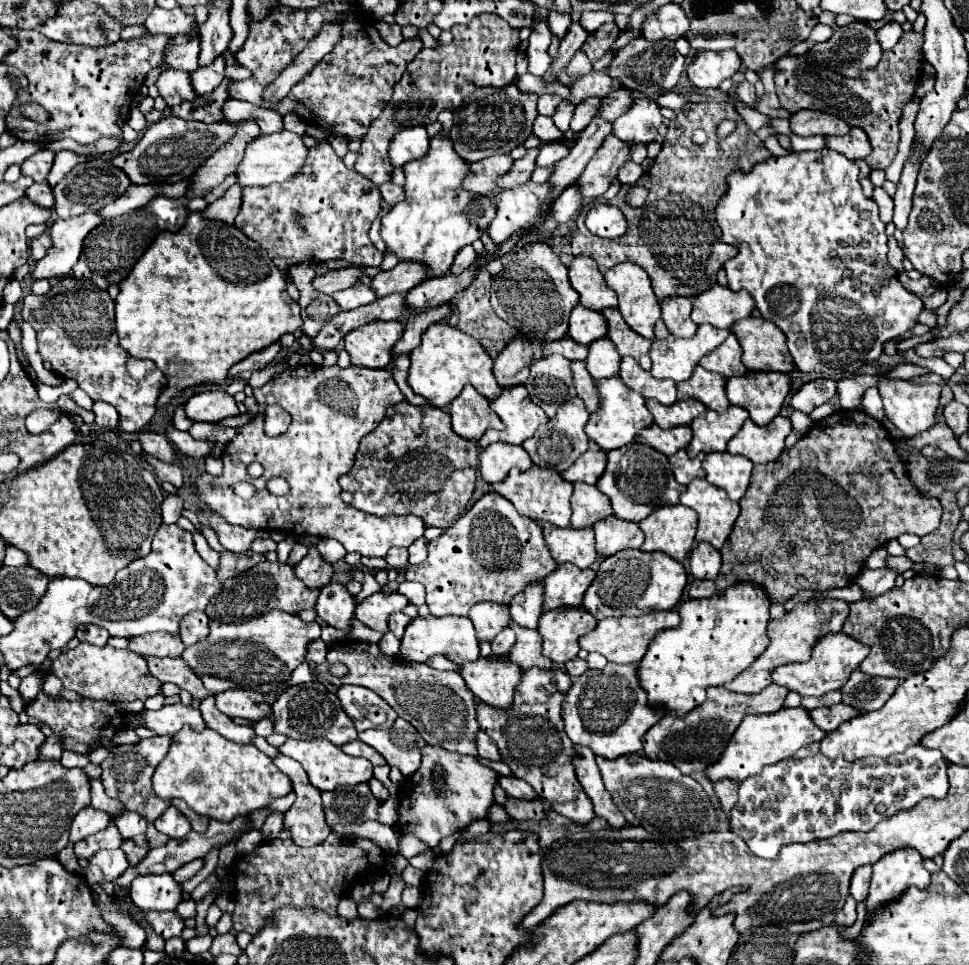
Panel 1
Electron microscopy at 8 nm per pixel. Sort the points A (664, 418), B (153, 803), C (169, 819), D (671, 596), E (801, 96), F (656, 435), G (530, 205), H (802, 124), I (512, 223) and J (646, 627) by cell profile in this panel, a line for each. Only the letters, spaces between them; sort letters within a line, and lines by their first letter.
A
B
C
D
E
F
G I
H
J

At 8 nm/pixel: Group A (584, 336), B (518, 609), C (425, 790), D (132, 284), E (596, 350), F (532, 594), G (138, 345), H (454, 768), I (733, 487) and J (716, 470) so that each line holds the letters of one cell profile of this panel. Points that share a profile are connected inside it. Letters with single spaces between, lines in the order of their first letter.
A
B F
C H
D G
E
I J

